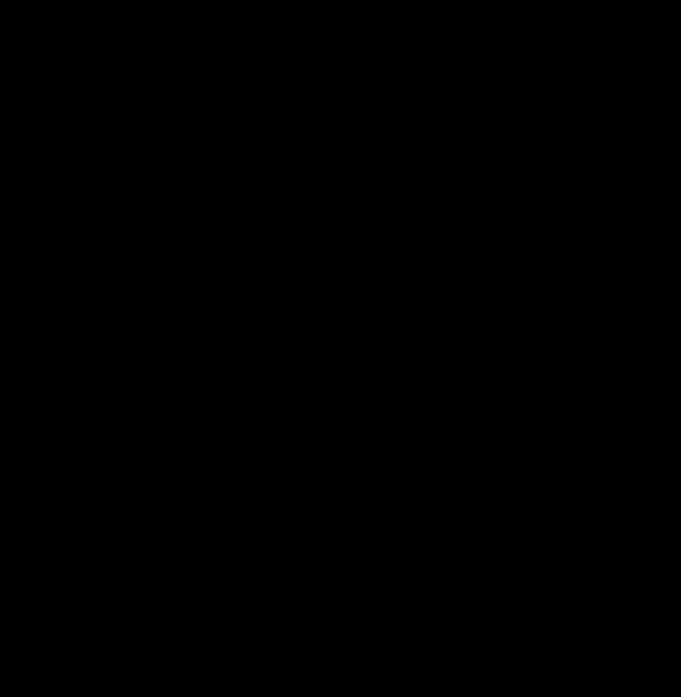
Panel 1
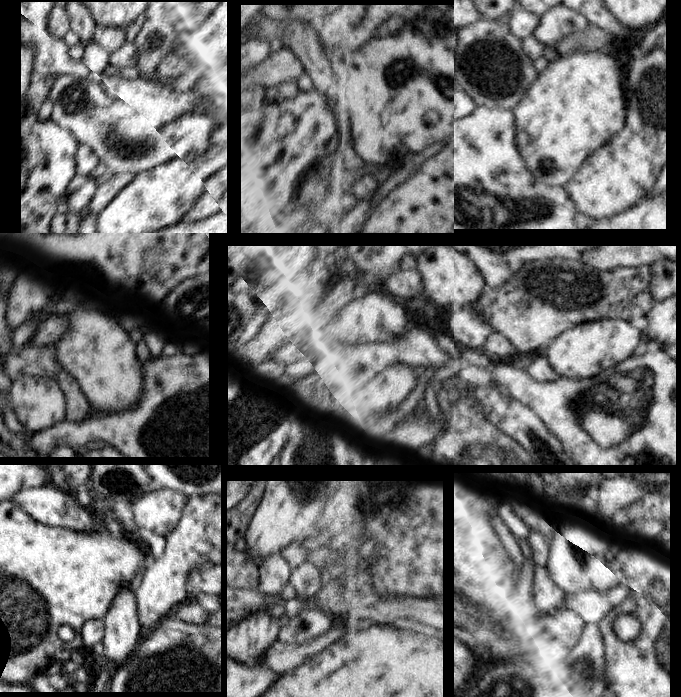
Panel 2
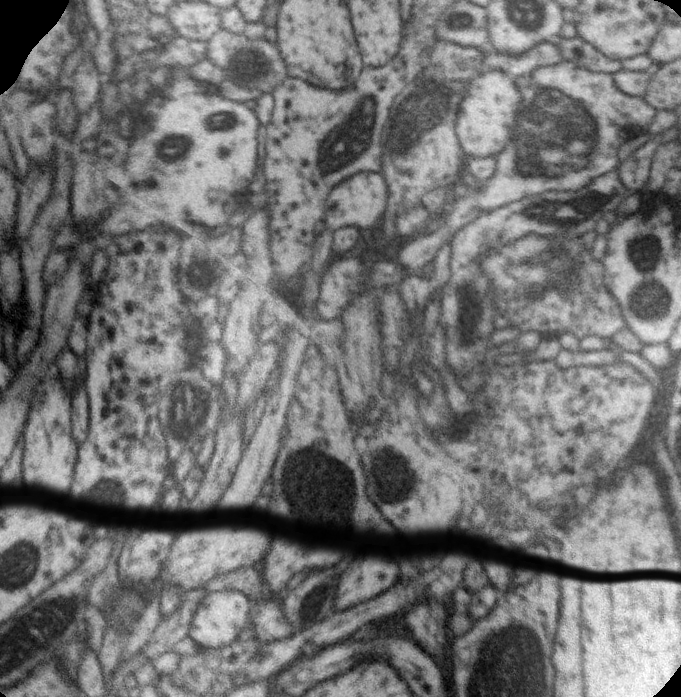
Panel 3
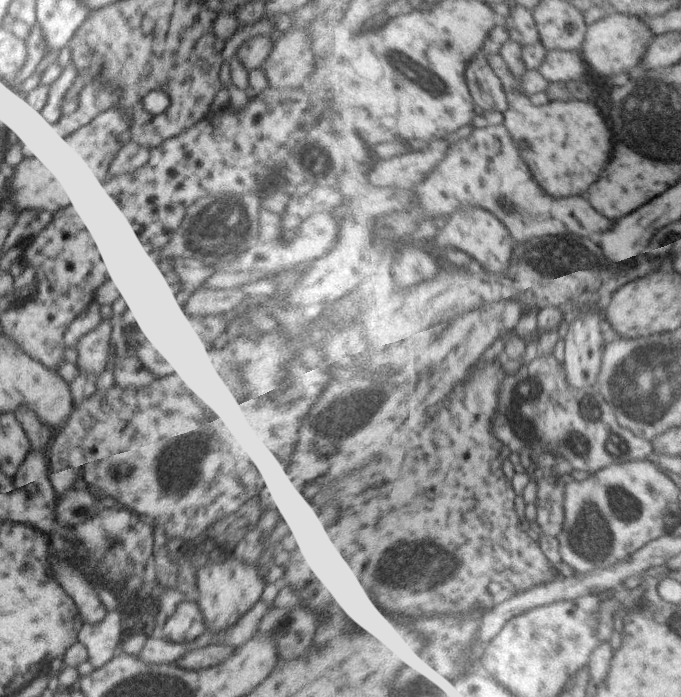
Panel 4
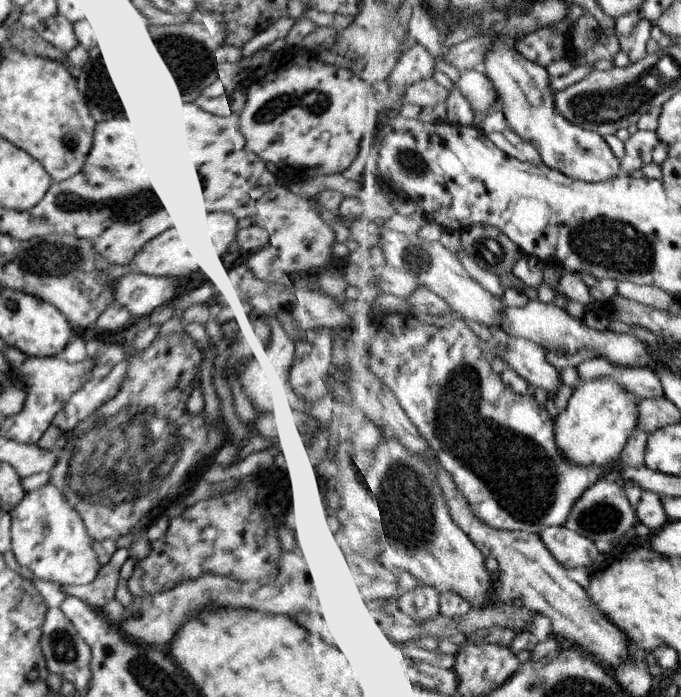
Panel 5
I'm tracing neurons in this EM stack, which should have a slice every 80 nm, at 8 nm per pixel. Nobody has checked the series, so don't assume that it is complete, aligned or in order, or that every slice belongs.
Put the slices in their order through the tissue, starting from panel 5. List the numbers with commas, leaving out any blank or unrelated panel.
5, 2, 3, 4

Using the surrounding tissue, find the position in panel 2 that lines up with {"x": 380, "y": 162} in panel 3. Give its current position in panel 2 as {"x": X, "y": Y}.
{"x": 489, "y": 271}

